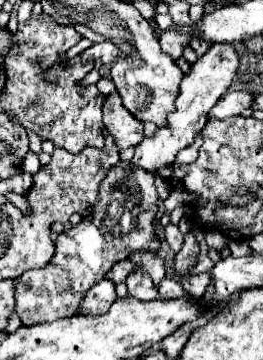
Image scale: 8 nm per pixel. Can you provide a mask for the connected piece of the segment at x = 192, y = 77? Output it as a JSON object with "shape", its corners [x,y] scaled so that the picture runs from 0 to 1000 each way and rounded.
{"shape":[[[844,119],[806,125],[745,175],[722,181],[722,203],[700,208],[684,231],[684,264],[669,275],[669,308],[639,319],[646,353],[608,353],[578,386],[540,386],[517,408],[517,425],[494,447],[502,464],[540,464],[555,475],[601,475],[631,458],[654,458],[669,425],[738,397],[738,381],[791,336],[791,308],[829,286],[829,275],[867,253],[882,225],[905,214],[913,153],[897,131],[844,131]]]}

